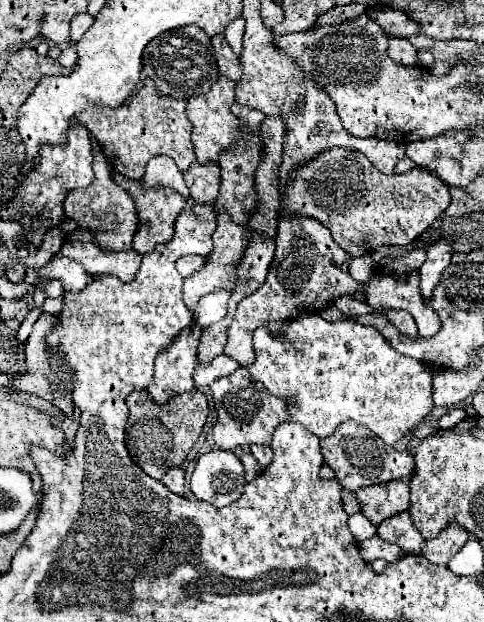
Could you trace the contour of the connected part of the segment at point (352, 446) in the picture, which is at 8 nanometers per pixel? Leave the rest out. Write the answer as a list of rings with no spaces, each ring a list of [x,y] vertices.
[[[354,421],[340,423],[330,437],[320,439],[324,463],[334,469],[336,479],[348,489],[358,491],[360,487],[384,483],[392,479],[400,479],[414,471],[414,459],[406,451],[396,451],[394,447],[386,445],[380,437],[372,435],[368,429],[356,429]]]

